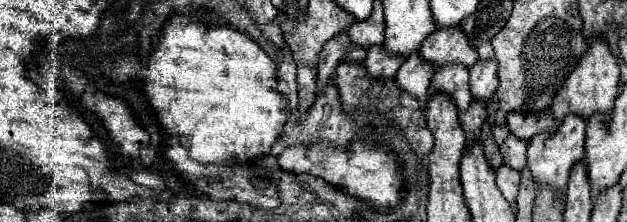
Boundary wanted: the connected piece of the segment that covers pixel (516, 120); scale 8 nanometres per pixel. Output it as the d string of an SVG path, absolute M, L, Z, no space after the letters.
M551 111L545 117L521 117L521 113L511 113L507 117L507 127L509 127L509 135L529 143L539 133L553 133L555 121L551 117Z

